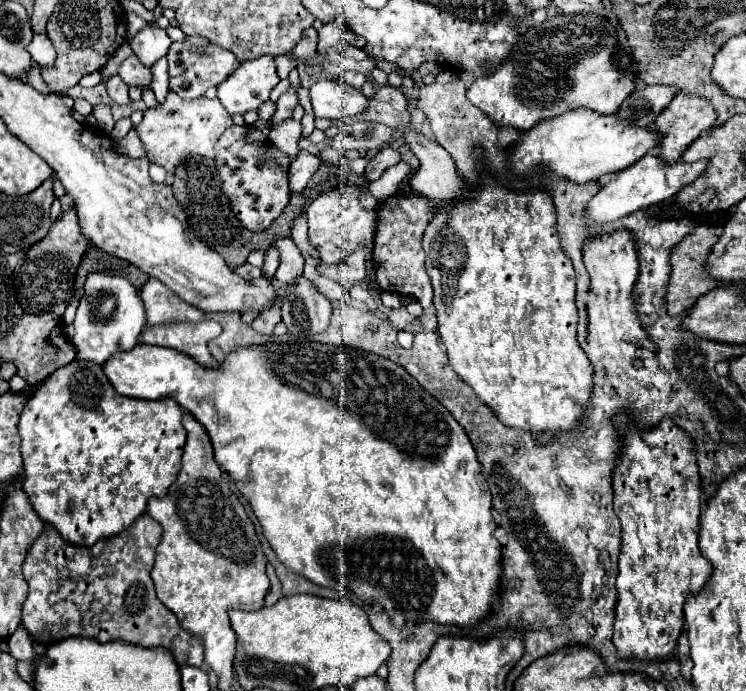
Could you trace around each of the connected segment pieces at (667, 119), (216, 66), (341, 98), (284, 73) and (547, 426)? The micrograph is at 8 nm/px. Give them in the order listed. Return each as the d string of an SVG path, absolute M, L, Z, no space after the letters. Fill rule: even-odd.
M678 92L674 96L674 100L668 104L668 108L658 116L658 122L654 124L656 130L662 132L662 142L660 142L660 152L658 156L666 162L676 162L682 152L706 130L710 130L716 124L716 110L712 108L712 104L696 94L686 94L686 92Z
M186 36L182 42L172 42L168 50L168 66L170 66L170 90L182 98L198 98L210 86L218 86L234 68L238 66L236 56L220 48L218 44L206 40L204 36Z
M322 80L310 88L316 118L354 118L364 114L368 98L344 80Z
M278 56L278 58L274 58L274 60L276 60L276 66L278 66L278 74L280 74L280 78L288 78L290 70L294 68L292 58L290 58L290 56Z
M482 172L482 180L476 190L470 190L468 194L462 196L462 200L456 200L444 208L438 208L432 216L430 222L424 230L424 240L422 240L424 252L426 252L426 272L430 276L432 288L434 288L434 308L438 314L438 334L446 346L450 366L458 376L472 386L478 398L482 398L498 416L498 420L510 428L520 428L532 434L540 432L566 432L572 430L580 416L584 414L586 402L590 398L590 388L592 388L592 364L582 352L582 348L576 342L576 322L578 322L578 310L574 304L574 294L576 294L576 278L574 278L574 268L570 258L560 246L558 232L556 232L556 212L554 212L554 202L548 192L542 190L532 190L532 192L514 192L498 184L490 174Z

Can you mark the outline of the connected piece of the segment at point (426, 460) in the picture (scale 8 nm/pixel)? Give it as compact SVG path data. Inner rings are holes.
M268 342L238 346L236 350L226 354L222 364L206 368L192 360L192 356L186 356L174 348L136 344L130 352L122 352L122 356L112 356L110 362L104 364L104 372L122 396L142 400L158 400L170 396L178 400L178 404L206 428L214 448L216 464L232 476L236 488L250 502L252 512L262 526L264 538L270 542L278 560L292 572L306 576L318 586L350 588L360 600L380 604L388 614L402 612L408 624L430 620L438 624L476 626L488 614L494 594L498 590L498 576L502 572L502 552L500 542L494 538L496 522L492 518L492 496L488 484L482 476L482 468L464 428L400 364L384 356L350 346L328 346L322 342Z

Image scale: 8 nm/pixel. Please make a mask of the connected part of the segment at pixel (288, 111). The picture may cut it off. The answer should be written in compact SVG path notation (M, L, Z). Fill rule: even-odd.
M290 86L280 98L278 98L278 110L276 110L276 114L272 116L272 126L274 124L278 124L278 122L282 122L282 120L286 120L286 118L290 118L292 116L292 112L294 112L294 106L298 104L298 96L296 96L296 88L294 86Z

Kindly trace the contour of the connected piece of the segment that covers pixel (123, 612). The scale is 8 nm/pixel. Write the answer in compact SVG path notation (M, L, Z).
M142 514L118 536L102 538L90 548L66 542L54 526L46 524L22 564L22 574L30 586L22 608L22 626L42 646L72 636L96 638L100 642L124 640L144 648L162 646L174 654L178 666L202 666L202 640L180 628L176 616L154 592L150 570L160 536L162 528L150 514Z

